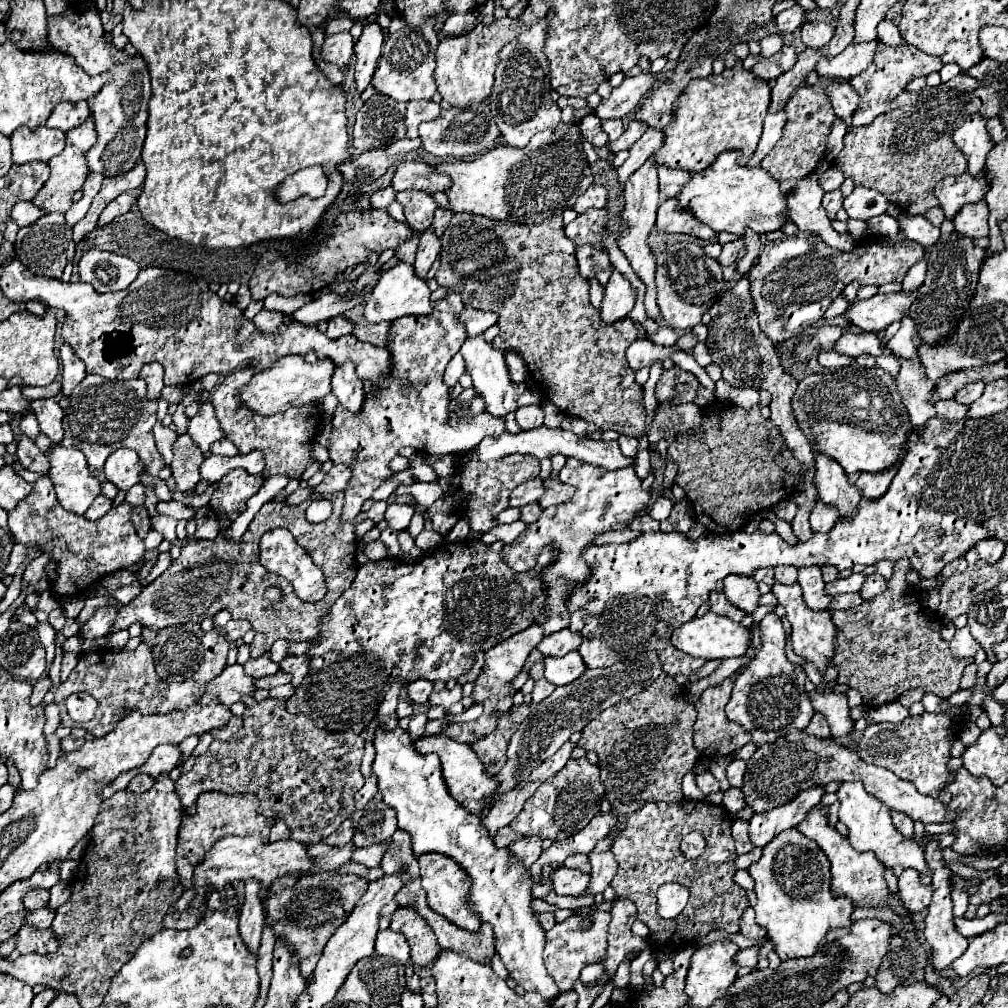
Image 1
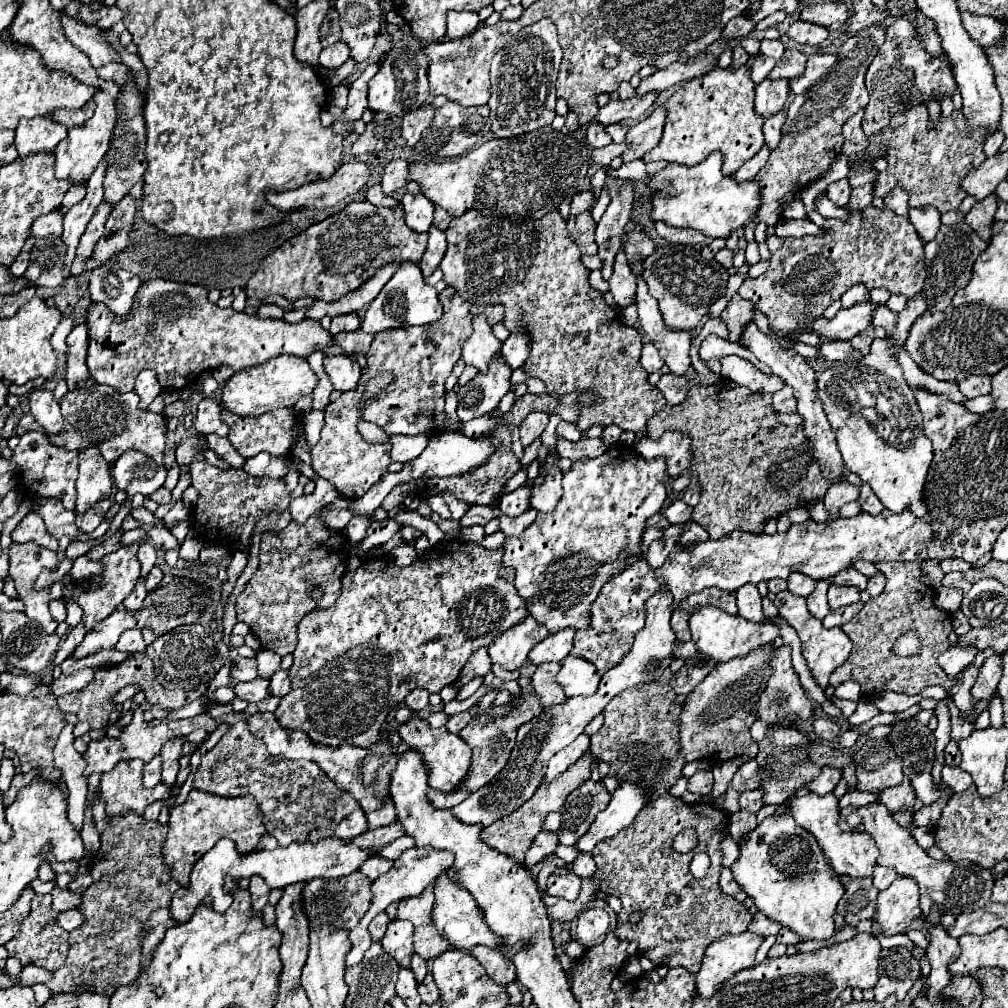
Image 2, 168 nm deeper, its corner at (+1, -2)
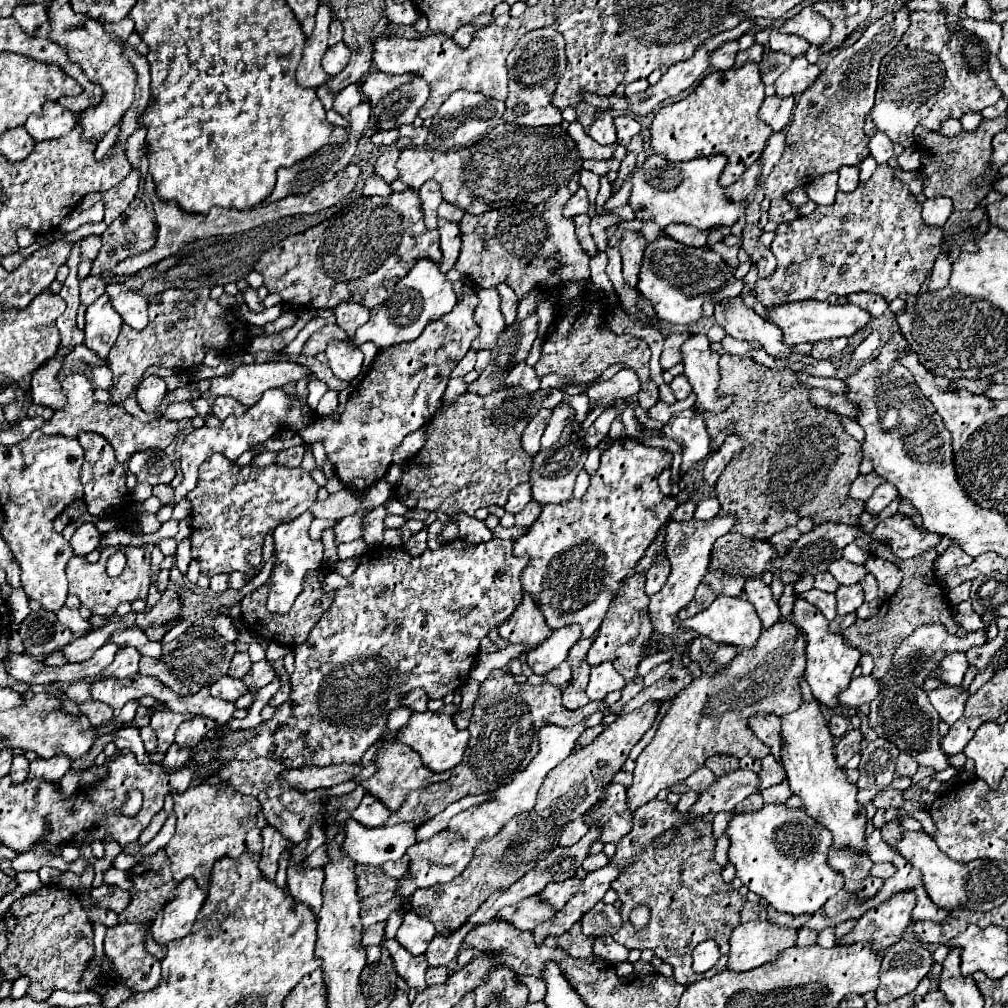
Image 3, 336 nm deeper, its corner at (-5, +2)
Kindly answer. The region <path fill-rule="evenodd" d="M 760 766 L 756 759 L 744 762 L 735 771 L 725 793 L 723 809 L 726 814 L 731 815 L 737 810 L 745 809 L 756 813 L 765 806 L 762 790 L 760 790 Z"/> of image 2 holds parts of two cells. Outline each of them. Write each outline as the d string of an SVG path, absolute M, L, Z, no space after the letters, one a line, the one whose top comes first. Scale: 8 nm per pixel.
M756 759L744 762L744 764L735 771L735 775L725 793L723 809L726 814L731 815L737 812L737 810L740 810L738 804L740 796L742 796L744 792L760 788L759 775L760 766Z
M760 788L744 792L744 794L740 796L738 807L751 813L759 812L759 810L765 806L765 803L763 802L763 795L764 793L762 793Z

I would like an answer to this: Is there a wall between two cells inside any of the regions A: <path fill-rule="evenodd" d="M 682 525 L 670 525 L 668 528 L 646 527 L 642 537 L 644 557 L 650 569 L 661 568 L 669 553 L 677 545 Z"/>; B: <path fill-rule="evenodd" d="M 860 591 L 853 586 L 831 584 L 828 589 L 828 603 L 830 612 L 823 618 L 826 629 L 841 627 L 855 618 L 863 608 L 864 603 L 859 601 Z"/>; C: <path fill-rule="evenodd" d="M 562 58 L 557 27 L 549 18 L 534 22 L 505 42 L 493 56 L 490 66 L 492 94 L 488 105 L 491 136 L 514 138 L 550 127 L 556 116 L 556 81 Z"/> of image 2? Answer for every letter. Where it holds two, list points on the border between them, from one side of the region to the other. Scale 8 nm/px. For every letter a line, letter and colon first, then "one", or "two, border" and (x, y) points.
A: two, border (664, 529), (663, 535), (652, 541), (644, 549)
B: two, border (858, 601), (844, 605), (830, 611)
C: one

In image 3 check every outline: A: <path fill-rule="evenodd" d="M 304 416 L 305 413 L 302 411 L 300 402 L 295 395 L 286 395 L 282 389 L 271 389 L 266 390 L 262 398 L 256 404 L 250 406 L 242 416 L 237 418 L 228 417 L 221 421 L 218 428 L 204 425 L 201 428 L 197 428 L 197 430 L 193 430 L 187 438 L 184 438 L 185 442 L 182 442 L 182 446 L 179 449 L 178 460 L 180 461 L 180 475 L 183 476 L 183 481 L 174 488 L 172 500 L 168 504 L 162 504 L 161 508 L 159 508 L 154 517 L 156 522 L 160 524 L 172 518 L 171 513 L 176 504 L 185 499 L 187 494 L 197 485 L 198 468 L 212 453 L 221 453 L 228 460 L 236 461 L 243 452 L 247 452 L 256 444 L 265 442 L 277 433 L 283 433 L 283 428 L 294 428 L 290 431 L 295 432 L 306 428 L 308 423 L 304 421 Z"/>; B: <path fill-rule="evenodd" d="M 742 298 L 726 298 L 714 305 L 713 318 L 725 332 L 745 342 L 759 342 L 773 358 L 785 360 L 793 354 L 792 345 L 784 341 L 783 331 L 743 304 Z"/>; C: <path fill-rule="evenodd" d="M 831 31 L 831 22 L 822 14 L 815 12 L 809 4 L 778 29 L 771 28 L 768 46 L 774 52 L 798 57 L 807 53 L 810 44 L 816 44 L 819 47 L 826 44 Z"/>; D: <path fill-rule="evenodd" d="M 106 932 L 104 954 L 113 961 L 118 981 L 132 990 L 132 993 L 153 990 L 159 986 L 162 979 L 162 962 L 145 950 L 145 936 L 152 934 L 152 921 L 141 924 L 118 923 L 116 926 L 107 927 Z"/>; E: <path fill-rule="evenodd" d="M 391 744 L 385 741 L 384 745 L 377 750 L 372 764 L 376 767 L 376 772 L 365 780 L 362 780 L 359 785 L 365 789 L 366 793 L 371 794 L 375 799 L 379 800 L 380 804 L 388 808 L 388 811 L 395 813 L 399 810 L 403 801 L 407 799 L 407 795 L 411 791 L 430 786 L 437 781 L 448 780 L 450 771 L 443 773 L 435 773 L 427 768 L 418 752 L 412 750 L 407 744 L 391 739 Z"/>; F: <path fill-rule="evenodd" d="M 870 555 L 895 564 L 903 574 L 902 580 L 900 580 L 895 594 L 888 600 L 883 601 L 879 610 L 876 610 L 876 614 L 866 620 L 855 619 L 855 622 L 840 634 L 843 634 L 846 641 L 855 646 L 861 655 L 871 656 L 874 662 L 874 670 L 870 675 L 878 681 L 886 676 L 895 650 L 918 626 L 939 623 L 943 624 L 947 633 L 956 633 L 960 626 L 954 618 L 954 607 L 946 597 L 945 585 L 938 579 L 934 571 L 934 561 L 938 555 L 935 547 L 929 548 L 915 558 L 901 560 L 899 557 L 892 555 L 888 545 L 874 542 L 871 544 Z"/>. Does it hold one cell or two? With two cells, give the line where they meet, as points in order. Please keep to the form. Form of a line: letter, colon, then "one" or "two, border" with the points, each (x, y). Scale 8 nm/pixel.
A: one
B: one
C: two, border (777, 29), (783, 33), (802, 37), (810, 43)
D: one
E: one
F: one

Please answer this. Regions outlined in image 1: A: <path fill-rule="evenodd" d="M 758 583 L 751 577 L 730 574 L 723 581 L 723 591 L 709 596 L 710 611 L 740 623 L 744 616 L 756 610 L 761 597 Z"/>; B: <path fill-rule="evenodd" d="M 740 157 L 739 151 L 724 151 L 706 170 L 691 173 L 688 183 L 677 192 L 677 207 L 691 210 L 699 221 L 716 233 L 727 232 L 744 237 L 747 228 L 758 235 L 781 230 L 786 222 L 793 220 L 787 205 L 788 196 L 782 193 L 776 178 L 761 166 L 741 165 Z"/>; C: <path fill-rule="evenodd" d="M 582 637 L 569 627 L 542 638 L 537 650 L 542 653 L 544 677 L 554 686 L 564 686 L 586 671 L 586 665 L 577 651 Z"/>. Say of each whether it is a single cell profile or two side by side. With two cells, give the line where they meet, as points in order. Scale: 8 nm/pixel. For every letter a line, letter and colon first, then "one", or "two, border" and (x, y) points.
A: two, border (723, 590), (725, 597), (745, 614)
B: one
C: two, border (576, 651), (572, 650), (560, 656), (543, 657)

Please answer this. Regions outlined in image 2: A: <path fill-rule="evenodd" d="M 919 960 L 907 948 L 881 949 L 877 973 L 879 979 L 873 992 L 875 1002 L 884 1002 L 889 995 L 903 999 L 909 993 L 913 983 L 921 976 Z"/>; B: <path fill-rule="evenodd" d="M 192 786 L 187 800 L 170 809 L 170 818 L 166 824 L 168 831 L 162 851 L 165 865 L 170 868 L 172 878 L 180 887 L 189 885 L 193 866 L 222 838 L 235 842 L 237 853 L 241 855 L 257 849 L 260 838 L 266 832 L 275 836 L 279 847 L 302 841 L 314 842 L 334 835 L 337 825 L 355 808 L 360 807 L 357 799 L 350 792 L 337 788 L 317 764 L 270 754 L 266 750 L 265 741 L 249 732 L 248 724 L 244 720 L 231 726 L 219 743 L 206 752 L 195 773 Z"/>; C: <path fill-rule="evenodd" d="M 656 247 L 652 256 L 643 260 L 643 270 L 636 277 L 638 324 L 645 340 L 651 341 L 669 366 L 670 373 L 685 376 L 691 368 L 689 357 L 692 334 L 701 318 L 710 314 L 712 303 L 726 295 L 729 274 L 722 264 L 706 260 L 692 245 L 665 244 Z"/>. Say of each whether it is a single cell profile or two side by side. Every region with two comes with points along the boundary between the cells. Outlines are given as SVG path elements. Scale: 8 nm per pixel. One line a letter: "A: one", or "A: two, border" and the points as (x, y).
A: one
B: two, border (193, 789), (230, 797), (250, 794), (262, 815), (266, 831)
C: two, border (641, 274), (648, 293), (657, 302), (664, 324), (671, 330), (690, 332)

